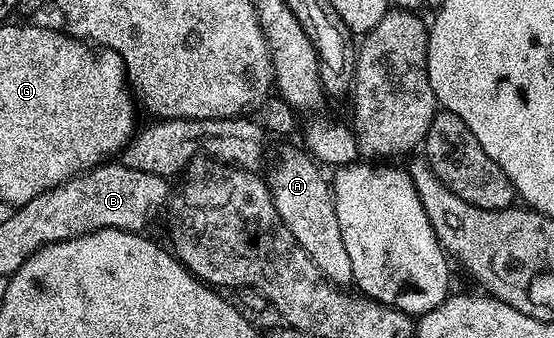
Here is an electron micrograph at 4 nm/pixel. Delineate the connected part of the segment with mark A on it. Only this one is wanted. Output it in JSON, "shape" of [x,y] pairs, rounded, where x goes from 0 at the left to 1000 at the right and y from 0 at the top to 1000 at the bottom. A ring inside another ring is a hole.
{"shape":[[[551,447],[520,456],[491,503],[480,541],[487,553],[493,601],[509,660],[529,692],[529,704],[549,734],[572,793],[612,852],[630,849],[639,825],[635,746],[605,633],[601,559],[581,521],[579,494]]]}

